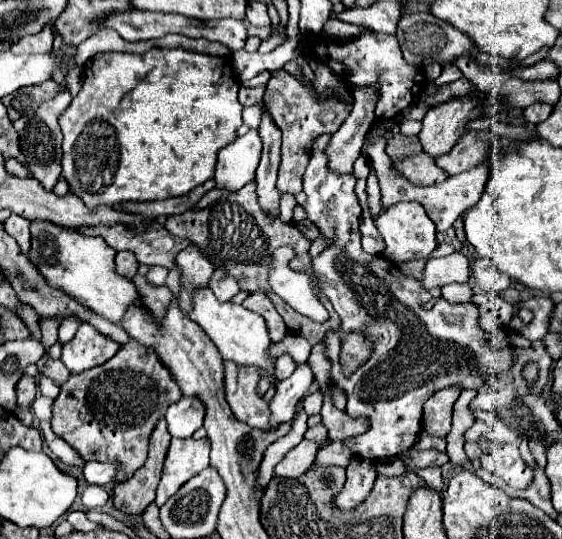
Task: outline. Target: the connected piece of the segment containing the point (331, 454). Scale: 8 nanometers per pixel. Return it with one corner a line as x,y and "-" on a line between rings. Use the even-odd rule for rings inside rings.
332,442
326,448
322,448
316,456
316,466
348,466
354,460
352,450
344,442

